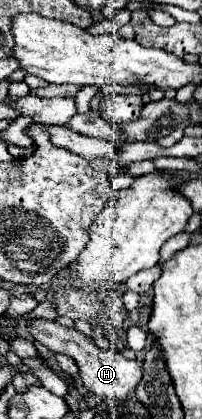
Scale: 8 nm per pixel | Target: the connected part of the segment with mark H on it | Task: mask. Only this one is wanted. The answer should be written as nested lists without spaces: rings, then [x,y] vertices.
[[[36,320],[32,326],[30,326],[30,334],[44,346],[48,346],[52,352],[62,352],[70,358],[74,358],[74,362],[78,364],[80,368],[80,376],[82,376],[82,382],[84,386],[100,396],[100,398],[118,398],[118,400],[126,400],[130,398],[142,376],[144,376],[144,362],[140,360],[126,360],[122,354],[118,352],[112,352],[112,350],[102,350],[98,348],[92,340],[88,340],[82,332],[78,330],[70,330],[70,328],[64,328],[60,326],[58,322],[54,320]]]

